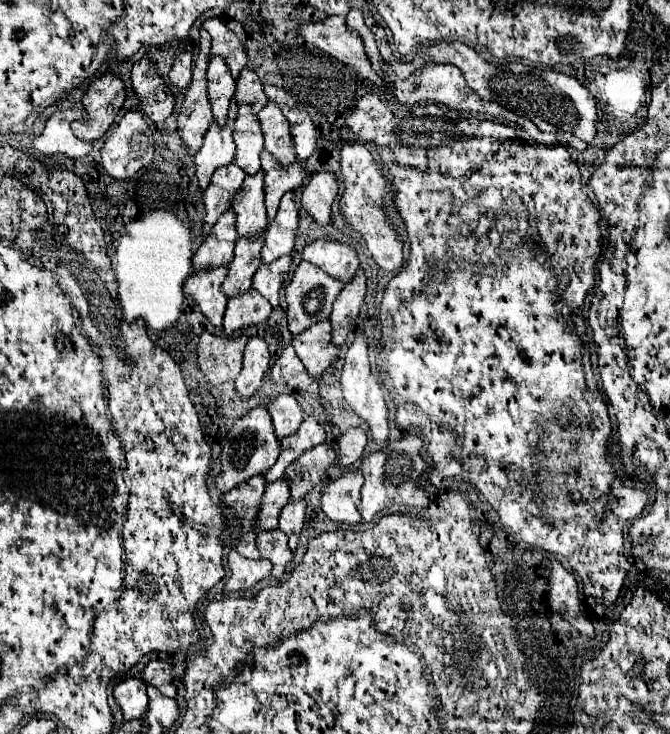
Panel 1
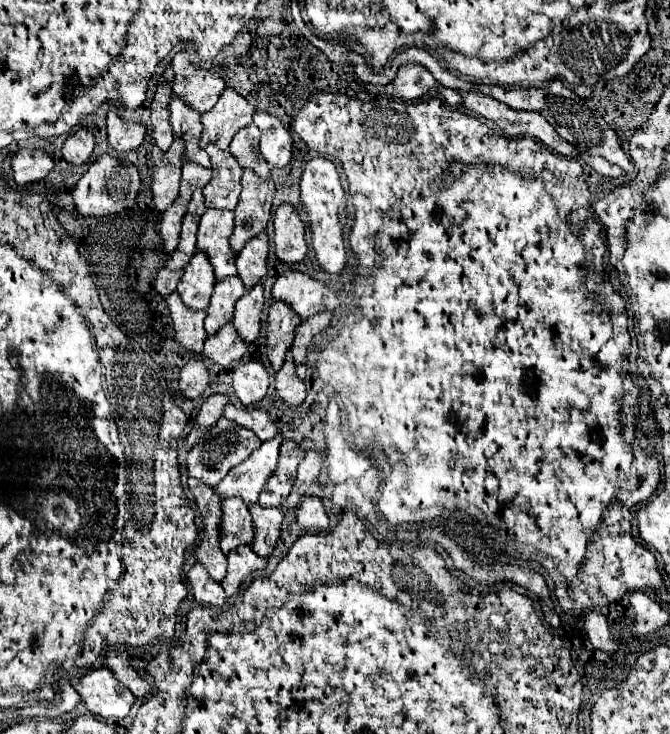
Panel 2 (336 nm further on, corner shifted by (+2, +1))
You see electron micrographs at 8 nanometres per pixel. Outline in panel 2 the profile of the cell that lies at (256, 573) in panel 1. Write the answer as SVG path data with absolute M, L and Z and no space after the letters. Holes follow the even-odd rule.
M194 564L188 572L186 572L188 584L194 590L194 600L200 604L210 604L210 606L224 606L226 602L226 594L220 586L220 582L214 582L206 568L202 568L202 564Z

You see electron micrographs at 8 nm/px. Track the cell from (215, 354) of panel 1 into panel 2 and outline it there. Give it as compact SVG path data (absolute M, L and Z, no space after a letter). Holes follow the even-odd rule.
M192 358L178 376L178 384L180 384L180 392L186 398L200 398L208 386L208 370L202 364L202 360Z

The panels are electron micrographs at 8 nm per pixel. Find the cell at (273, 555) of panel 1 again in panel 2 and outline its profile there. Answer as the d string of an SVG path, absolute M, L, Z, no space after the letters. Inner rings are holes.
M250 546L234 548L234 552L228 554L228 572L220 582L226 596L234 596L238 592L240 582L252 572L262 570L264 566L266 566L266 558L260 558L258 554L254 554Z

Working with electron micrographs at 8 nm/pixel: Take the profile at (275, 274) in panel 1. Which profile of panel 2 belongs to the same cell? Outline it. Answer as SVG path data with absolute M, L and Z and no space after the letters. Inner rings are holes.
M260 288L246 292L236 304L232 326L236 328L240 340L246 340L246 344L254 344L254 340L258 338L262 304L264 304L264 300L260 294Z

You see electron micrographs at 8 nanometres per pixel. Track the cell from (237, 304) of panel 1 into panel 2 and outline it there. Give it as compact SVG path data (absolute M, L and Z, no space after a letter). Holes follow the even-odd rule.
M226 324L224 328L218 330L218 334L214 338L206 338L202 356L216 362L222 368L228 368L230 364L240 360L246 354L246 350L248 350L248 344L244 344L238 338L234 326Z

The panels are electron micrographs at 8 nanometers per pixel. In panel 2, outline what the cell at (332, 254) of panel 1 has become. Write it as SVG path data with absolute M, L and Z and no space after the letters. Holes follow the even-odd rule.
M290 270L276 280L272 286L272 300L286 302L290 308L302 318L308 320L310 316L334 310L338 306L338 294L328 290L322 282L310 278L308 274Z

